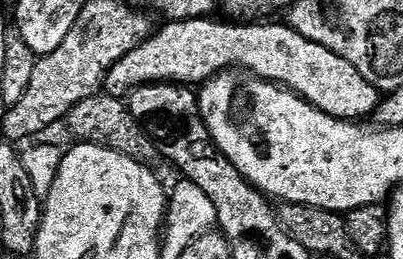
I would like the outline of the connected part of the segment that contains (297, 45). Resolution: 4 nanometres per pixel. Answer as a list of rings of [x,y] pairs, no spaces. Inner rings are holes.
[[[210,17],[208,19],[184,19],[178,23],[166,22],[165,27],[158,26],[149,38],[145,39],[138,47],[131,49],[125,57],[123,57],[106,75],[103,84],[104,90],[110,95],[118,97],[128,96],[130,91],[134,91],[137,87],[142,87],[148,83],[180,83],[182,85],[204,85],[209,80],[214,79],[220,71],[227,71],[230,69],[244,69],[254,76],[261,79],[268,79],[270,82],[279,83],[282,87],[288,87],[290,91],[300,95],[302,99],[311,104],[313,107],[319,108],[323,113],[327,113],[336,119],[348,119],[350,121],[364,120],[364,115],[372,116],[377,110],[379,102],[379,92],[375,85],[371,85],[371,81],[367,81],[367,77],[363,77],[359,73],[355,65],[351,65],[350,61],[344,60],[338,53],[333,53],[331,49],[327,49],[323,45],[319,45],[315,41],[299,34],[293,27],[286,25],[284,22],[273,23],[277,21],[224,21],[220,23],[217,17]]]

